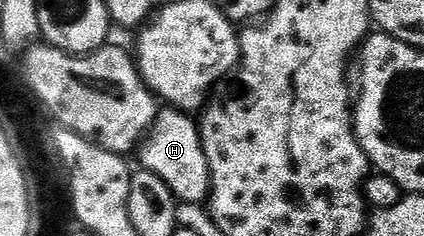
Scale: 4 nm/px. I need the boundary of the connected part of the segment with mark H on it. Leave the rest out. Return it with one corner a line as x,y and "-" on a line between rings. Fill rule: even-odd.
175,109
161,110
152,124
150,134
139,148
139,155
139,166
162,177
162,181
166,181
166,185
180,203
203,204
209,198
212,174
206,161
204,146
200,143
200,128
191,114

